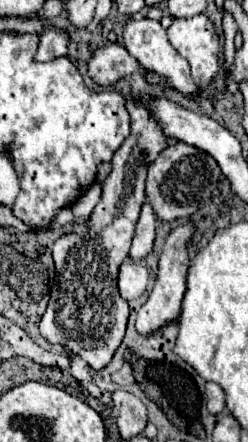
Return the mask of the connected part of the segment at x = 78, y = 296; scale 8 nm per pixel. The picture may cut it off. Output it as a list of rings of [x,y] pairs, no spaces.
[[[126,98],[126,108],[132,118],[132,132],[112,158],[112,172],[102,182],[102,198],[90,214],[90,224],[86,226],[84,236],[72,232],[54,242],[52,256],[56,264],[56,286],[52,288],[48,308],[40,320],[40,334],[44,338],[54,338],[54,342],[60,342],[72,354],[80,356],[94,370],[108,366],[126,332],[130,308],[116,286],[118,266],[128,258],[136,220],[146,200],[146,170],[166,148],[166,136],[154,122],[152,114],[136,104],[134,98]]]

